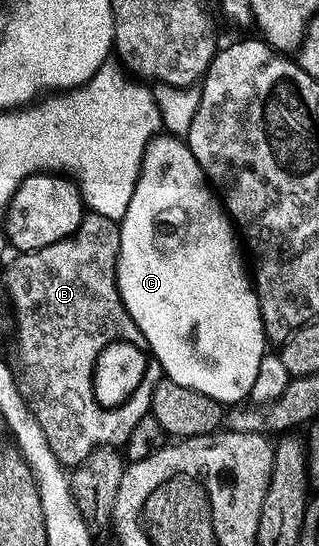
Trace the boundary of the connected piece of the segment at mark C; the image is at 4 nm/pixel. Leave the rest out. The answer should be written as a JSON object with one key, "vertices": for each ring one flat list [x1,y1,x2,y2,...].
{"vertices":[[156,134,147,143,133,198,129,198,129,206,119,224,119,293,125,310,129,310,133,322,137,322,141,334,145,334,151,347,150,353,157,358,162,375,166,379,177,382,189,390,197,390,209,398,218,400,224,406,235,406,248,399,250,388,256,381,258,366,265,353,259,299,255,293,252,277,249,275,248,265,245,263,244,253,241,251,240,241,237,239,237,229,231,217,227,215,220,197,213,191,206,174,201,170,197,158,193,158,193,154,188,150,186,139,170,134]]}

